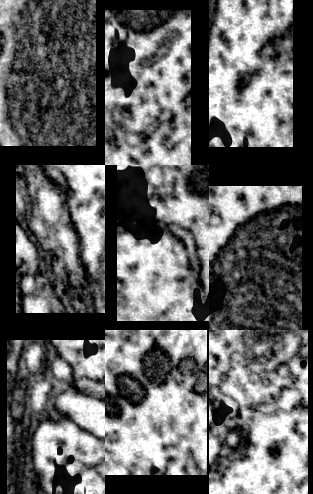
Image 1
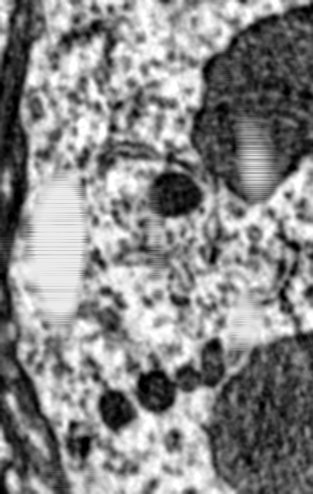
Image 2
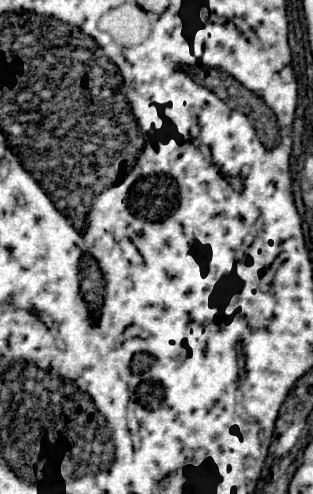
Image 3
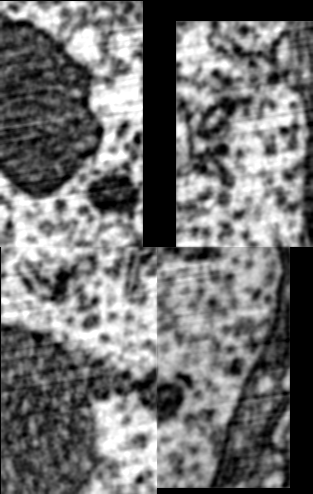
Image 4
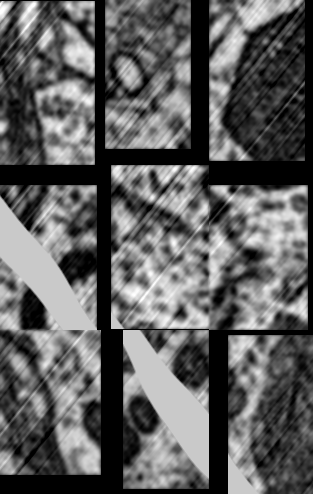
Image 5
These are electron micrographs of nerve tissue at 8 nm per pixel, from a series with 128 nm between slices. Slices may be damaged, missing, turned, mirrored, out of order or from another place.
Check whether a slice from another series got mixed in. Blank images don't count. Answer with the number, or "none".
none

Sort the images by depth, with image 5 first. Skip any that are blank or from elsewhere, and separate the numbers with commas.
5, 1, 4, 2, 3

